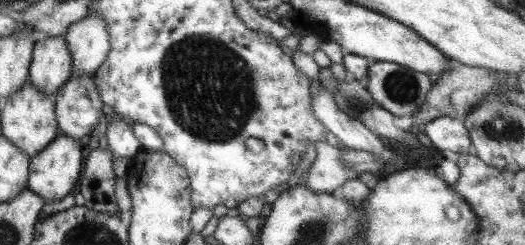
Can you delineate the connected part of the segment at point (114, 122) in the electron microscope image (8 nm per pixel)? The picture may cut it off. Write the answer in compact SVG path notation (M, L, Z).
M114 115L108 120L105 136L107 149L110 150L113 159L130 159L142 148L130 129L130 123Z

